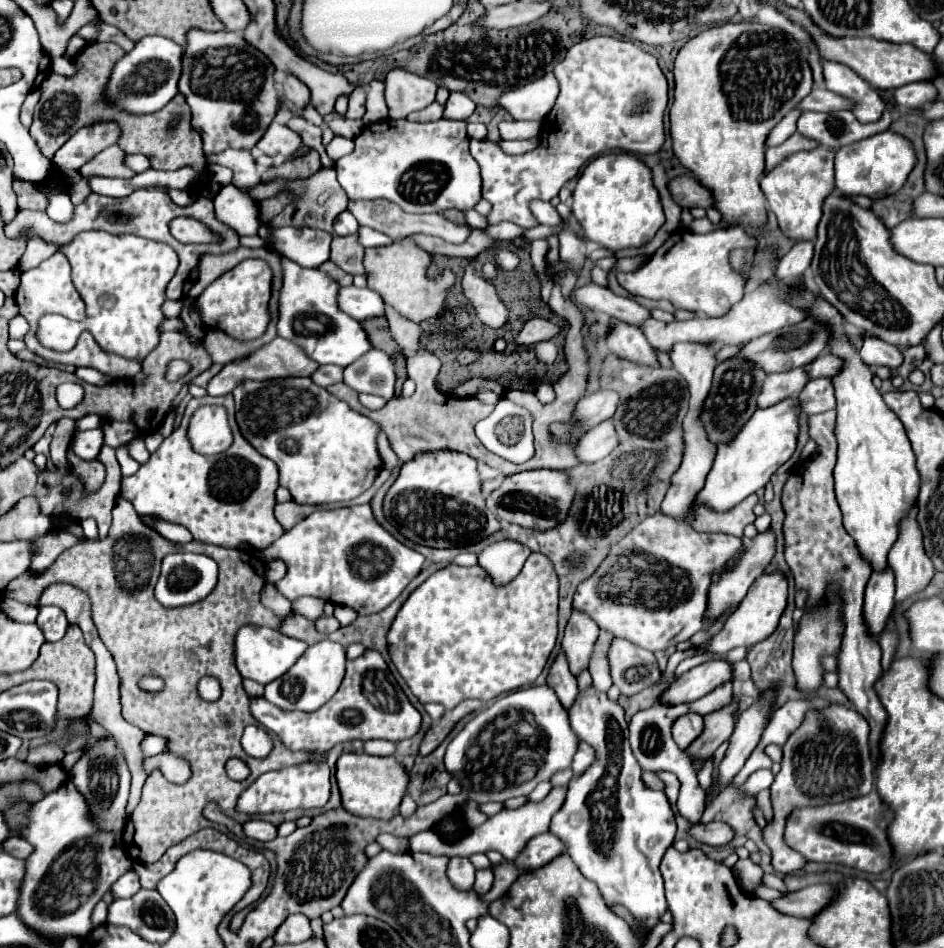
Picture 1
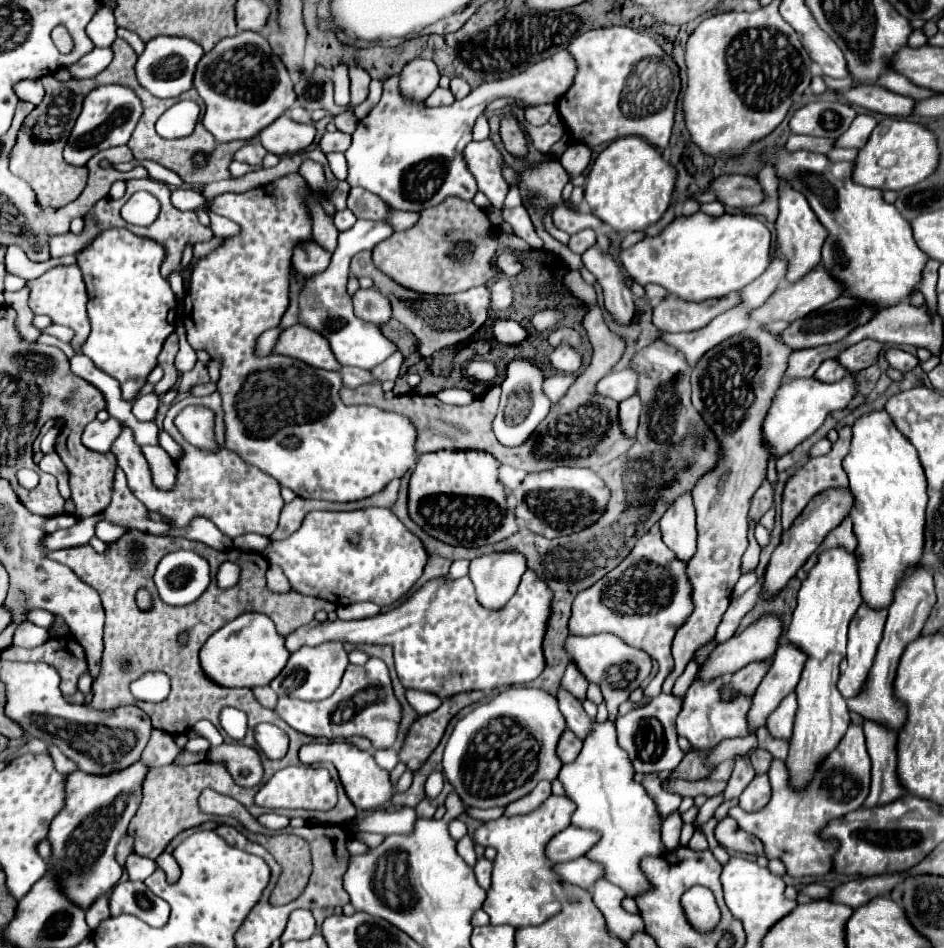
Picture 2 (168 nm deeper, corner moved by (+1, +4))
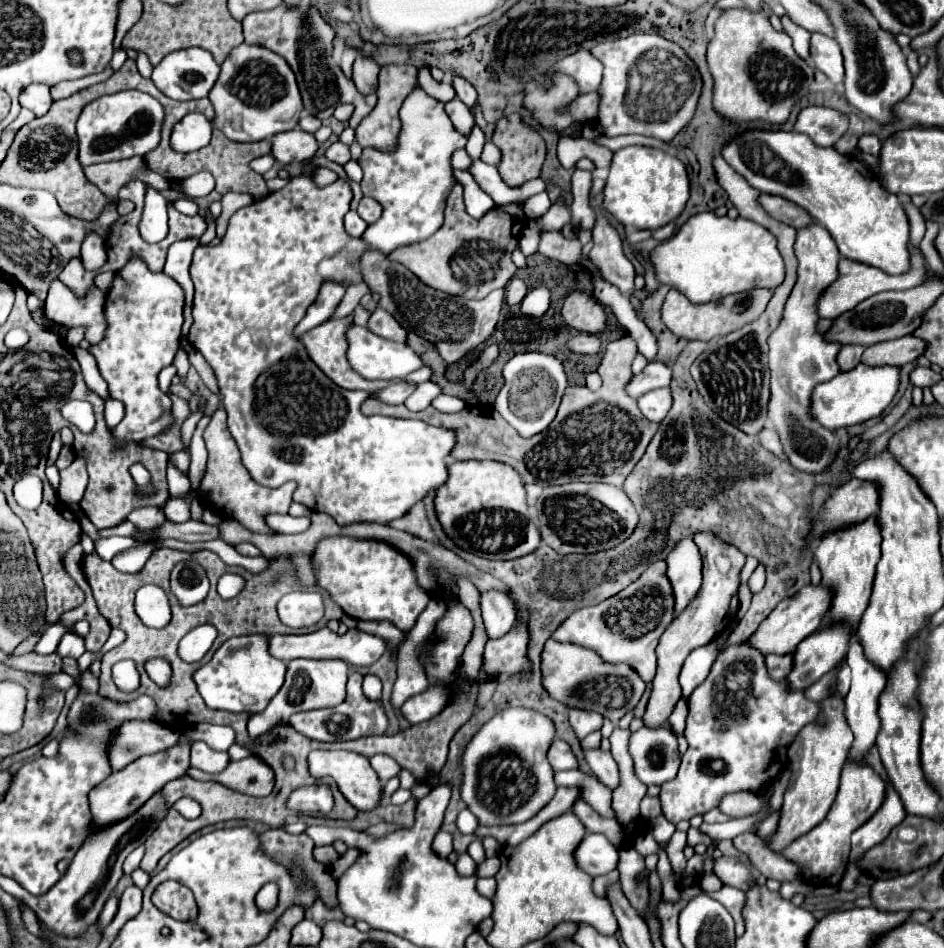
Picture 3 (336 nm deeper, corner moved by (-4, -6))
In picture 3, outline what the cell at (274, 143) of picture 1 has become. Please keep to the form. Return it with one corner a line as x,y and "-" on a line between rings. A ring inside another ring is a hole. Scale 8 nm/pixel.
304,130
282,132
272,138
272,156
282,164
306,162
316,154
316,150
316,138

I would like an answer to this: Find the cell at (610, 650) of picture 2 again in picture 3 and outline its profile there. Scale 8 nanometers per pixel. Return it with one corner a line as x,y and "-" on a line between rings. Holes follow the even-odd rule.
548,640
542,650
542,684
550,698
562,702
566,708
578,708
586,712
598,712
612,724
632,712
644,694
646,684
628,668
628,664
608,664
596,656
596,652
570,644

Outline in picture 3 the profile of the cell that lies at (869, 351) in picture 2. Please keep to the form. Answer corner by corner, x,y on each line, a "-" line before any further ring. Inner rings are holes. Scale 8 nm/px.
902,336
896,340
888,340
884,344
872,344
872,348
866,348
862,362
870,366
880,366
880,364
904,366
920,358
926,352
926,348
928,348
926,340
918,336

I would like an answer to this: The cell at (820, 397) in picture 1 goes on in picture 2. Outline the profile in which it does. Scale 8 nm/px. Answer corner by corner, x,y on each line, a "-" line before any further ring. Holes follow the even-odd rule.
827,360
823,362
817,372
815,372
815,380
819,382
837,382
843,380
843,376
847,376
847,370
843,370
843,366
839,366
835,360

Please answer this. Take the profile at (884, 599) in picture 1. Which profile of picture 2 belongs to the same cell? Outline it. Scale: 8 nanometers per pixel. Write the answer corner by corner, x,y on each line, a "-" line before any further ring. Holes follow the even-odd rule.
865,602
855,612
855,618
849,624
849,642
847,642
847,662
849,666
837,682
843,698
851,698
861,690
863,680
867,678
873,658
877,652
877,644
881,640
881,632
887,620
887,608
875,610

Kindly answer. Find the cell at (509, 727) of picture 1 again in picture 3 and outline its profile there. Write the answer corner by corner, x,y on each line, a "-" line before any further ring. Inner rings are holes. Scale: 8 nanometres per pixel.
506,708
476,732
476,736
470,740
464,752
464,776
460,794
468,810
472,810
474,816
478,818
480,826
520,824
536,816
552,800
556,792
556,784
552,780
554,770
546,760
546,752
552,740
554,740
552,722
540,716
540,712
528,712
526,708

